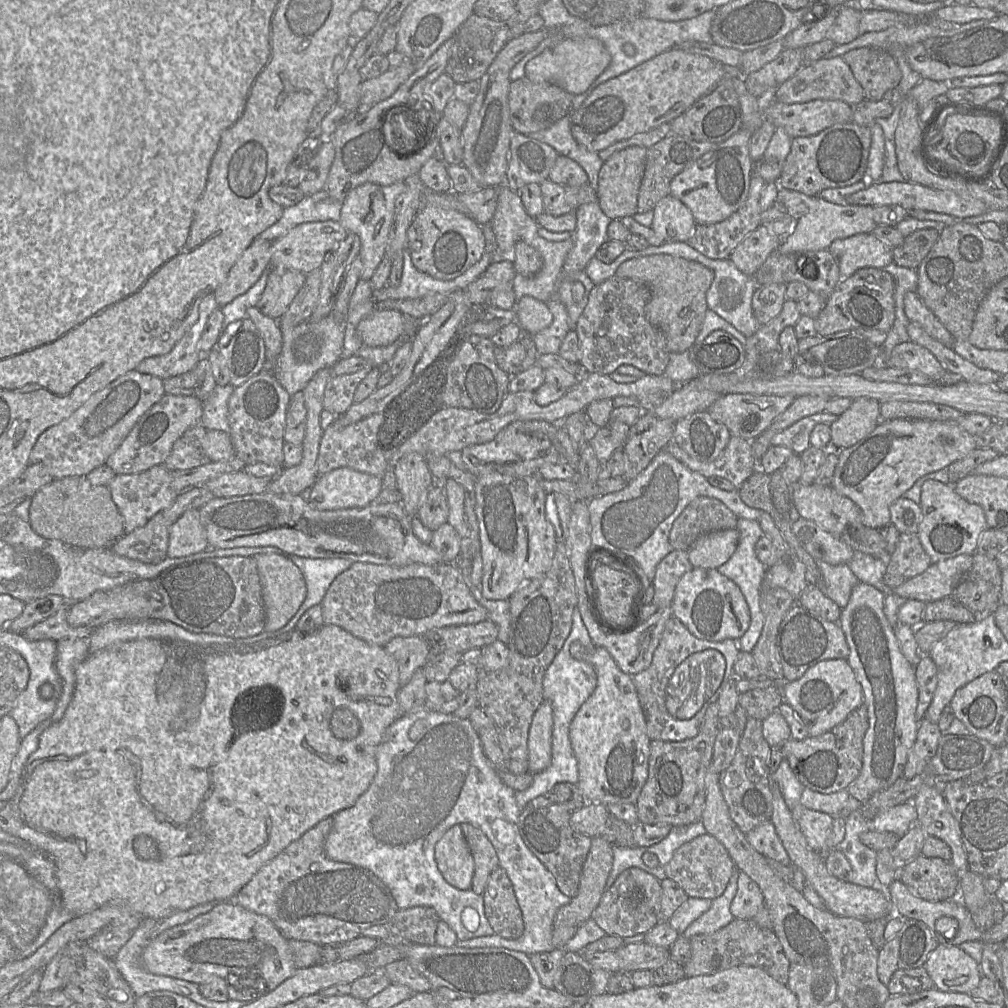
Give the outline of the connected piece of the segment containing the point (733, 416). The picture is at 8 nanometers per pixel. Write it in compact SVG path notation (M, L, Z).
M729 393L721 395L707 411L725 425L731 436L753 441L794 401L790 395L755 395Z

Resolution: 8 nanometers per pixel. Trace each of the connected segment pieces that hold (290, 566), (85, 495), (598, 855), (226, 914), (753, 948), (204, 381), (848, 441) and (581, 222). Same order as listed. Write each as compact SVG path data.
M273 554L273 555L257 555L257 556L247 556L247 557L254 557L257 567L258 567L258 572L260 575L260 580L262 584L262 589L263 589L263 601L264 601L264 607L265 607L265 628L264 630L267 632L275 632L277 630L280 630L283 628L289 621L290 619L296 614L298 611L299 607L303 603L305 597L306 597L306 583L305 579L299 570L299 568L285 555L278 555L278 554Z
M85 477L54 479L31 498L29 523L35 533L80 548L111 546L124 532L124 519L104 485L93 485Z
M601 836L592 838L591 847L582 867L577 894L570 902L558 909L552 928L552 944L555 949L564 949L579 927L591 918L604 892L606 881L613 866L613 846Z
M234 900L219 902L209 912L160 933L143 950L142 963L152 974L170 976L198 985L216 977L223 978L227 983L229 999L243 1002L252 1002L266 995L297 970L289 940L274 923L266 916L236 904Z
M733 919L713 934L699 934L689 939L691 957L684 964L686 977L712 975L733 967L746 965L765 970L776 981L786 984L790 961L773 929L760 927L753 919Z
M202 356L189 372L163 380L164 391L170 395L194 396L204 402L216 387L210 361Z
M869 397L853 399L850 407L837 417L831 428L831 447L842 450L858 443L871 433L880 422L880 403Z
M597 200L583 204L575 212L577 225L571 234L573 247L563 264L565 274L585 271L599 247L609 240L607 227L611 219L602 211Z

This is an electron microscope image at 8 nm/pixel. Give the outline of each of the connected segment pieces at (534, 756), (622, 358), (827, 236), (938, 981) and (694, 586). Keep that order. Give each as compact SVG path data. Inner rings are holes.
M543 701L535 712L528 736L529 772L537 774L545 770L552 757L553 709Z
M615 275L592 288L587 305L575 327L582 352L579 364L586 372L610 375L619 366L627 364L646 374L664 374L671 352L667 349L662 331L654 327L645 317L644 309L650 296L650 290L646 285Z
M779 187L776 205L786 209L799 203L804 203L808 211L795 222L789 234L783 237L781 244L776 250L779 253L789 254L828 249L830 244L836 239L847 238L860 233L871 233L877 227L872 219L872 206L838 205L824 200L819 195L808 196L797 191Z
M939 944L923 967L934 987L943 992L969 994L981 980L980 965L959 946Z
M693 568L686 572L676 586L672 612L695 637L707 641L738 640L750 625L750 611L744 595L717 569Z

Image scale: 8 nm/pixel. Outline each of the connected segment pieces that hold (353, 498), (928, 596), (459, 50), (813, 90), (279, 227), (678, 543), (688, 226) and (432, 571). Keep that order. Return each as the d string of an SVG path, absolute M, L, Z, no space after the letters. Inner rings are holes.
M342 467L317 477L308 503L318 510L360 508L374 502L382 489L381 478Z
M961 554L931 563L923 573L907 579L892 591L904 599L924 603L946 598L952 595L955 586L972 563L972 554Z
M473 12L454 35L454 44L445 72L455 83L479 80L510 39L511 32L507 22L493 20Z
M842 57L821 59L804 64L791 78L775 89L775 100L784 104L806 103L812 100L840 100L855 106L865 100L864 91Z
M326 189L304 198L297 204L283 208L281 218L258 237L273 242L295 226L306 222L340 221L342 203L333 199Z
M700 496L690 502L674 521L669 534L673 550L685 550L702 535L714 531L734 529L738 517L721 501Z
M669 194L662 198L654 206L652 211L653 220L650 227L659 237L664 240L663 243L689 242L689 239L691 238L696 226L696 222L691 211L685 204Z
M354 562L333 580L321 607L325 625L339 626L369 644L382 647L395 637L422 636L432 629L488 619L487 610L471 594L467 577L456 563L398 567Z

